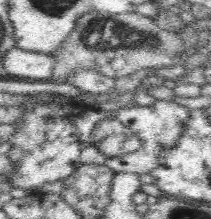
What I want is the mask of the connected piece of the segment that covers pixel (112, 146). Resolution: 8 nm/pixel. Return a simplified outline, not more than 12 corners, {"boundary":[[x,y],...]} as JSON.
{"boundary":[[119,118],[101,120],[92,143],[108,158],[136,152],[140,139]]}

